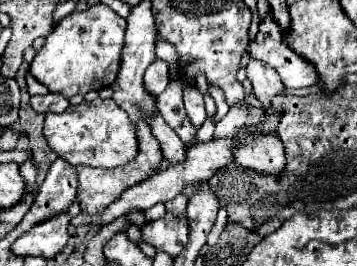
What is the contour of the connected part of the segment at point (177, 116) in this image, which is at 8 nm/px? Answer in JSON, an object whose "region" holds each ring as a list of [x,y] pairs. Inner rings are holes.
{"region":[[[171,80],[164,93],[156,99],[156,107],[160,111],[160,115],[164,117],[164,121],[180,135],[180,139],[184,139],[184,143],[192,141],[196,135],[196,129],[190,125],[186,110],[182,99],[185,83],[181,80]]]}

